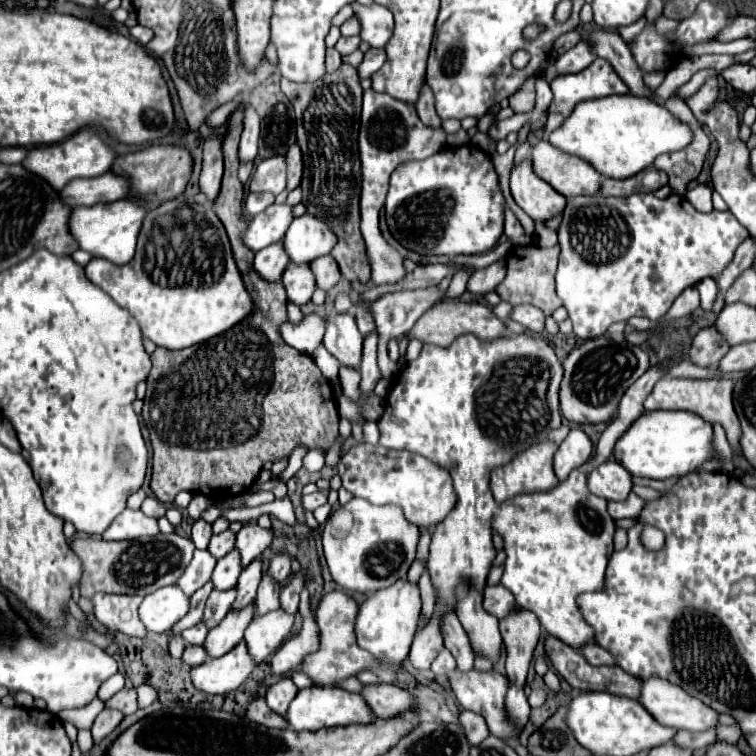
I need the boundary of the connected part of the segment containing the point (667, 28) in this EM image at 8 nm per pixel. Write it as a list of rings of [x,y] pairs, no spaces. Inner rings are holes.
[[[661,15],[655,23],[656,29],[660,35],[666,35],[678,26],[678,21],[668,19]]]

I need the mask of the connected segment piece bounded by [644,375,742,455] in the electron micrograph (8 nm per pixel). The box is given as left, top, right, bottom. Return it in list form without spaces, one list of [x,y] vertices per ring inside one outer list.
[[[662,377],[652,393],[648,395],[648,399],[644,401],[644,409],[646,411],[656,411],[656,409],[684,409],[684,411],[692,411],[696,415],[700,415],[704,421],[708,421],[710,425],[720,423],[726,431],[728,443],[732,447],[734,453],[742,453],[740,449],[740,421],[738,415],[734,411],[732,405],[732,381],[730,379],[676,379],[676,377]]]

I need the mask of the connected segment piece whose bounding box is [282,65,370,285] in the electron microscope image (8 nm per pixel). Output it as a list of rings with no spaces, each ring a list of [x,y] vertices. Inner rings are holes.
[[[340,65],[338,71],[328,73],[314,83],[290,83],[282,79],[282,91],[294,105],[298,135],[298,143],[294,143],[286,153],[288,191],[298,185],[302,187],[302,203],[306,205],[306,211],[324,219],[338,237],[332,255],[338,261],[342,275],[348,281],[360,281],[366,285],[370,281],[370,261],[360,233],[360,159],[356,135],[360,127],[362,87],[358,73],[352,65]]]

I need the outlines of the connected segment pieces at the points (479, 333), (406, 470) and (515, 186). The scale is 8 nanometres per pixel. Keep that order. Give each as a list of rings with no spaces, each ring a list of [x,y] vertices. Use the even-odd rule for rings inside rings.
[[[440,301],[434,307],[430,307],[412,327],[412,331],[406,333],[406,339],[418,339],[422,343],[432,343],[432,345],[440,345],[440,347],[448,347],[458,335],[464,333],[474,333],[476,337],[480,337],[482,341],[490,341],[490,339],[498,339],[506,335],[504,329],[504,321],[500,321],[486,305],[482,303],[462,303],[462,301]]]
[[[360,443],[342,455],[338,473],[342,485],[352,495],[370,501],[372,505],[398,505],[404,509],[404,517],[418,527],[436,527],[436,523],[440,523],[456,505],[456,491],[450,473],[412,451]]]
[[[530,159],[512,169],[510,193],[534,221],[548,221],[554,215],[562,213],[566,207],[566,197],[552,189],[538,175],[534,175]]]

